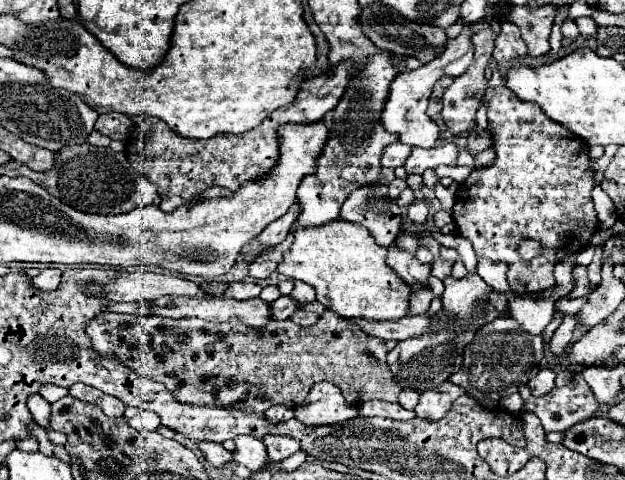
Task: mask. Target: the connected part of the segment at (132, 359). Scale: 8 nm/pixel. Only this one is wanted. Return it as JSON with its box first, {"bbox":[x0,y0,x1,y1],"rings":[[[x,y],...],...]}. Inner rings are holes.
{"bbox":[86,310,400,414],"rings":[[[326,310],[318,324],[296,326],[292,320],[268,324],[262,330],[254,330],[244,324],[212,324],[200,318],[162,318],[162,316],[132,316],[102,312],[92,318],[86,326],[86,334],[92,338],[94,350],[102,356],[116,356],[122,364],[130,366],[138,374],[150,376],[152,380],[164,382],[166,388],[182,402],[190,404],[230,404],[240,410],[262,414],[274,404],[296,408],[304,404],[308,392],[316,382],[328,380],[336,384],[344,400],[352,406],[362,406],[366,400],[398,402],[400,386],[394,382],[386,366],[386,346],[384,340],[366,336],[360,328],[354,328],[346,318],[338,316],[334,310]]]}

